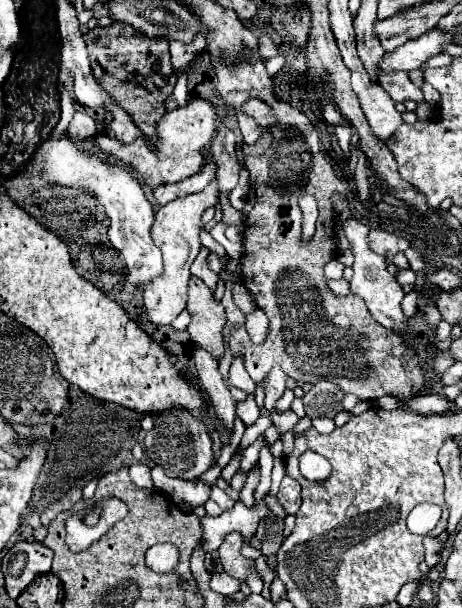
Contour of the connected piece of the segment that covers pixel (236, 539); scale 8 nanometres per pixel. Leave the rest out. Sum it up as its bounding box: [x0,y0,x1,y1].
[218,533,254,581]

